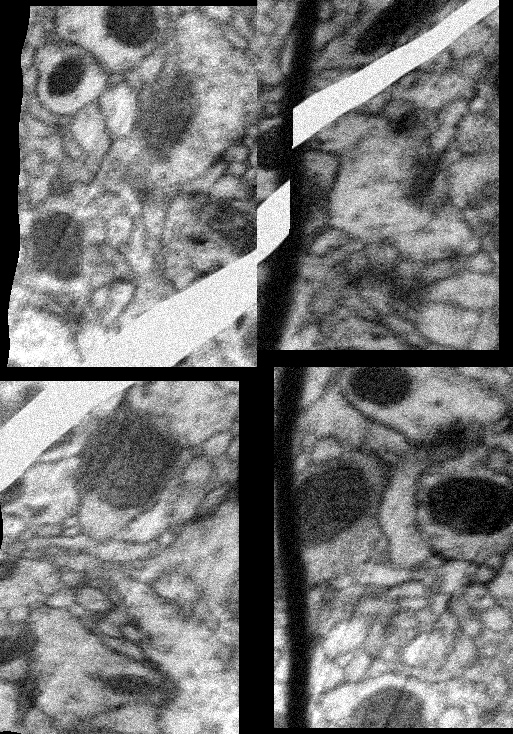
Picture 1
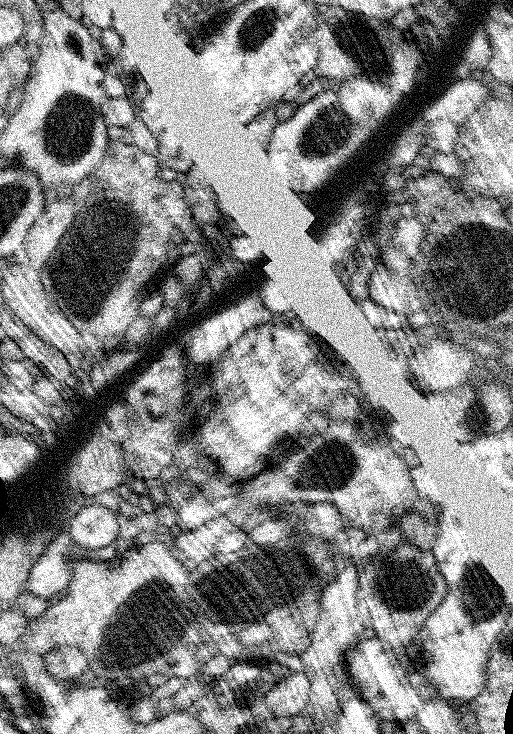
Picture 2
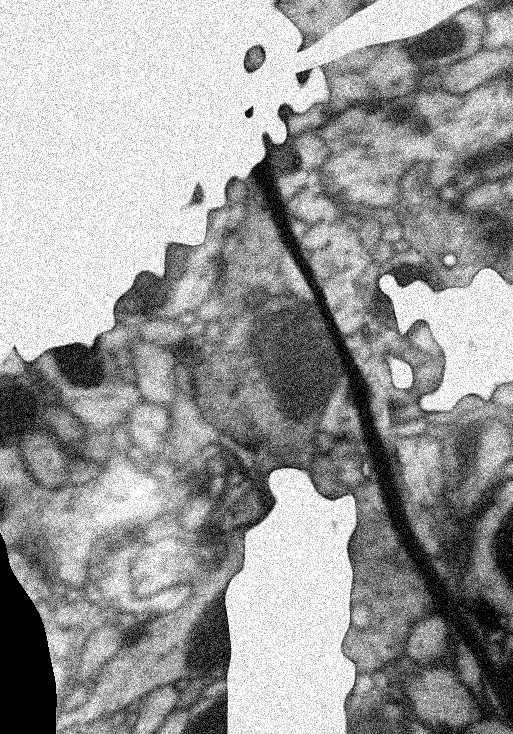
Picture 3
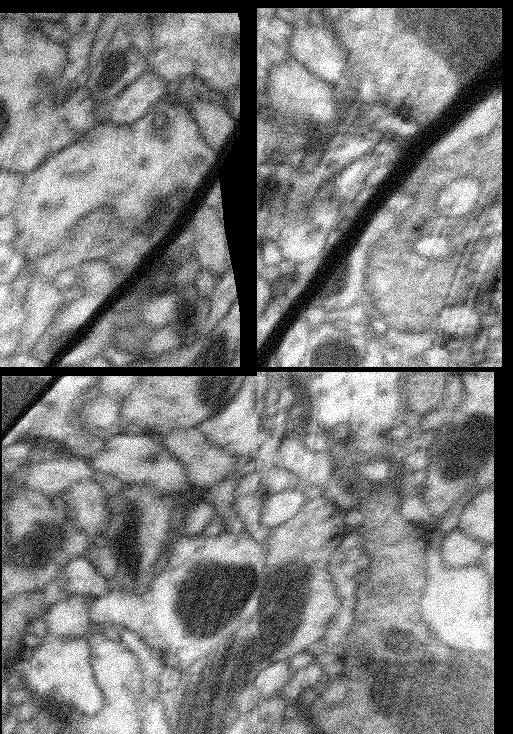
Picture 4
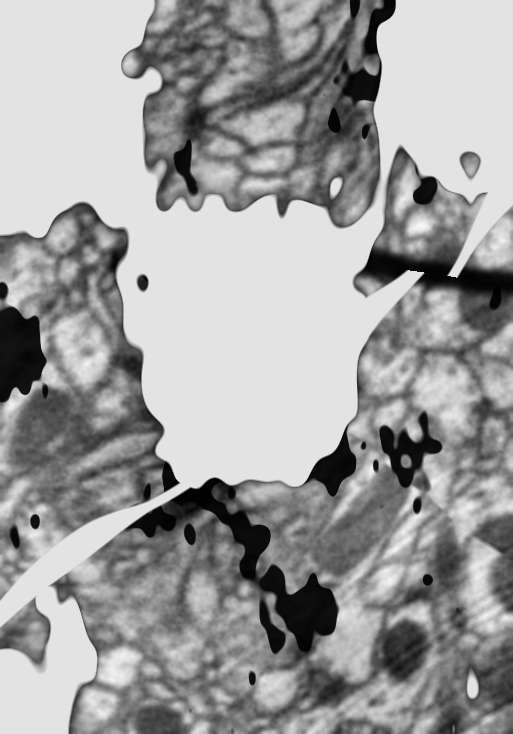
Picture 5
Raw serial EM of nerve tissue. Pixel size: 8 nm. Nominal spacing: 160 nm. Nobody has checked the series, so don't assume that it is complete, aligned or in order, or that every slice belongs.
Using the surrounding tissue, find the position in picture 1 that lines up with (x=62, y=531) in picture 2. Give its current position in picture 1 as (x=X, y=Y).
(x=150, y=495)

